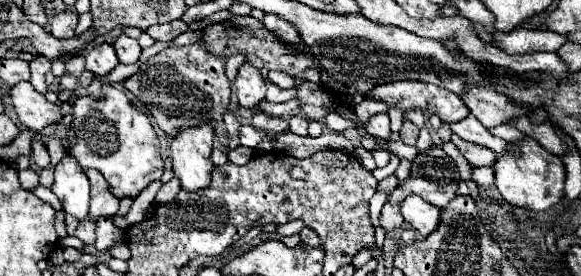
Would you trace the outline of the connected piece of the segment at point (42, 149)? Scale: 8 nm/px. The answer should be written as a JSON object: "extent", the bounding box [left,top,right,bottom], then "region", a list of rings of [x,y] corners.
{"extent":[32,140,50,168],"region":[[[32,140],[32,154],[36,160],[42,160],[38,166],[40,168],[48,168],[50,164],[50,156],[46,146],[40,142],[40,140]]]}

